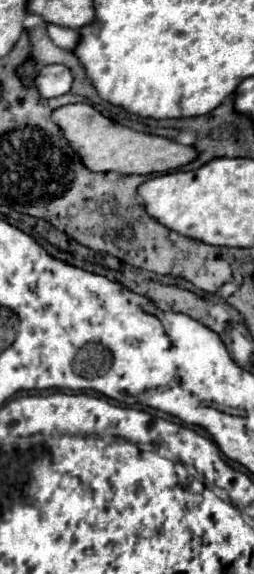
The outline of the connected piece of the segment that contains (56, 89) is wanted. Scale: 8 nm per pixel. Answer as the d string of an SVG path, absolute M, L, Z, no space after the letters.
M52 65L52 67L42 67L38 77L36 77L36 87L40 95L44 97L60 97L70 91L72 87L72 71L64 65Z

